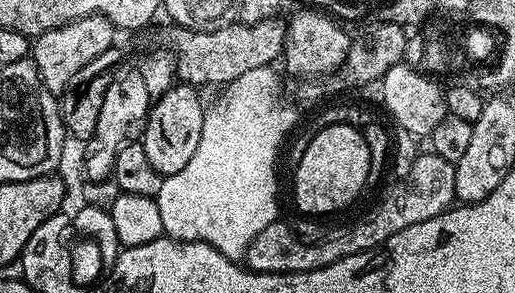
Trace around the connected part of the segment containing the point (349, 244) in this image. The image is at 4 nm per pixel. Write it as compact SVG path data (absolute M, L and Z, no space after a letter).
M425 151L421 157L412 161L412 166L389 187L381 199L361 221L356 221L348 229L345 237L328 237L317 245L308 241L299 241L292 234L290 226L284 219L277 219L266 227L250 243L246 254L247 268L253 273L305 273L326 267L330 263L349 257L352 253L367 254L367 249L382 247L390 239L390 235L398 235L398 231L406 231L406 227L414 227L414 223L422 223L426 219L434 219L440 213L453 208L456 201L454 191L453 162L442 159L442 155Z

